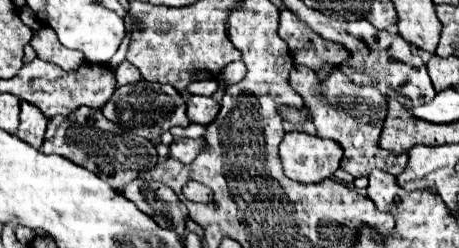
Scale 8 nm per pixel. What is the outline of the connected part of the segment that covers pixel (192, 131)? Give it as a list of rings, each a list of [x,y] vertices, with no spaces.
[[[191,123],[191,125],[185,127],[185,129],[175,127],[175,129],[171,129],[171,133],[177,133],[177,135],[181,135],[181,137],[201,137],[201,135],[205,133],[205,127]]]

